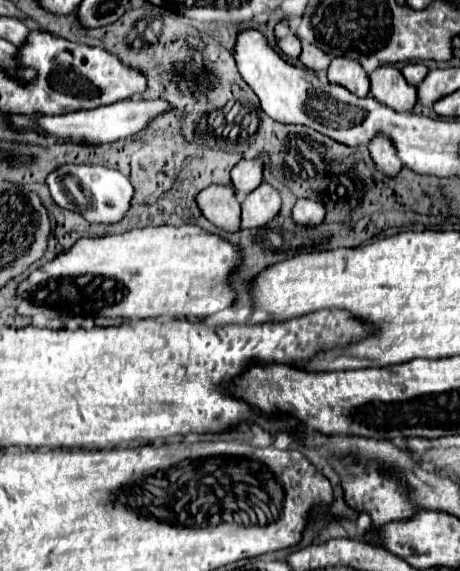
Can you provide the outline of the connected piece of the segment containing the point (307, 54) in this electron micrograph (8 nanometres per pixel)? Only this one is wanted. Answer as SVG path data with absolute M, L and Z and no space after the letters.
M304 44L300 60L302 60L304 66L308 66L308 68L312 68L312 70L322 70L322 68L328 68L328 64L330 64L330 54L328 54L328 62L326 62L326 58L320 60L318 46L314 46L314 44Z

